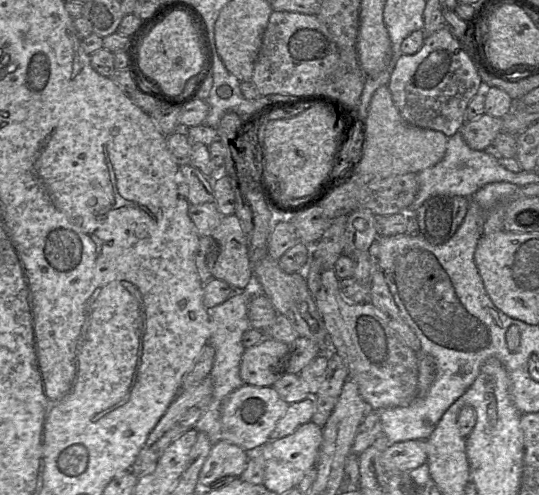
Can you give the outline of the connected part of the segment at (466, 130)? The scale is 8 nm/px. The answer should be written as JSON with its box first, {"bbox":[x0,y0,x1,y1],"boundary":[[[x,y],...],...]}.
{"bbox":[459,113,502,151],"boundary":[[[484,113],[472,121],[465,122],[459,131],[471,149],[482,151],[502,130],[502,118]]]}

